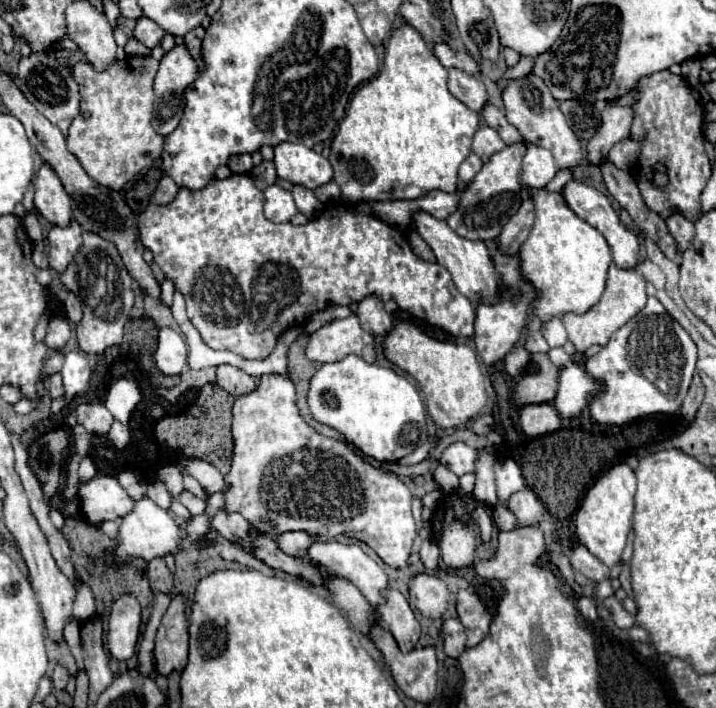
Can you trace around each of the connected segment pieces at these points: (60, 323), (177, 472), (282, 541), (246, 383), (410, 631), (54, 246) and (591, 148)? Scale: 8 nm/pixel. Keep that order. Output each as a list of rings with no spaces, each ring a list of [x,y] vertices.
[[[51,318],[49,320],[49,328],[47,328],[47,338],[45,338],[45,344],[49,348],[61,348],[67,344],[71,336],[71,328],[69,328],[69,322],[65,318]]]
[[[163,466],[159,470],[159,480],[167,486],[167,490],[171,492],[171,496],[179,496],[185,486],[183,486],[183,472],[179,466]]]
[[[285,532],[277,538],[277,544],[279,548],[289,554],[289,556],[295,556],[295,558],[305,558],[307,554],[307,548],[309,544],[313,542],[313,538],[305,532]]]
[[[223,364],[223,366],[217,366],[217,386],[221,386],[225,392],[237,398],[251,392],[255,388],[255,380],[247,372],[235,366]]]
[[[387,588],[385,590],[385,604],[377,606],[379,612],[379,624],[383,630],[387,630],[397,646],[403,652],[409,652],[417,646],[419,642],[419,622],[413,614],[413,610],[409,608],[409,602],[405,600],[405,596],[399,590]]]
[[[71,222],[67,228],[53,226],[49,232],[49,266],[55,272],[65,272],[69,262],[73,260],[75,250],[81,246],[81,226]]]
[[[597,102],[595,106],[601,112],[603,126],[587,142],[587,158],[589,162],[599,164],[599,160],[607,156],[611,146],[629,134],[635,112],[631,106],[623,106],[617,102]]]

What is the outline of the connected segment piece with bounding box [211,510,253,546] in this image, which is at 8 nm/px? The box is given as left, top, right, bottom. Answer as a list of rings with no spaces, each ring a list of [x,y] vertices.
[[[223,510],[217,512],[217,516],[211,520],[211,524],[221,536],[225,536],[235,546],[239,544],[239,540],[247,538],[253,532],[241,514],[225,514]]]

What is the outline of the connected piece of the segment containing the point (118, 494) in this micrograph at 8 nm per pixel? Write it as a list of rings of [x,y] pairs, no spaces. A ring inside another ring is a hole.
[[[105,474],[79,482],[77,500],[83,518],[91,526],[101,526],[107,520],[123,518],[135,506],[135,502],[119,486],[117,478]]]

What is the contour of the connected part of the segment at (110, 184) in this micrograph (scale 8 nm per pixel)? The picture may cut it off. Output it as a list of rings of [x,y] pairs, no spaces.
[[[127,56],[125,60],[115,60],[103,72],[97,72],[91,62],[77,62],[73,66],[73,78],[79,84],[81,94],[81,112],[69,126],[67,148],[81,162],[87,176],[97,184],[103,184],[111,190],[121,190],[127,182],[133,180],[145,166],[161,158],[163,138],[151,128],[153,118],[153,80],[157,74],[159,62],[153,56]]]

